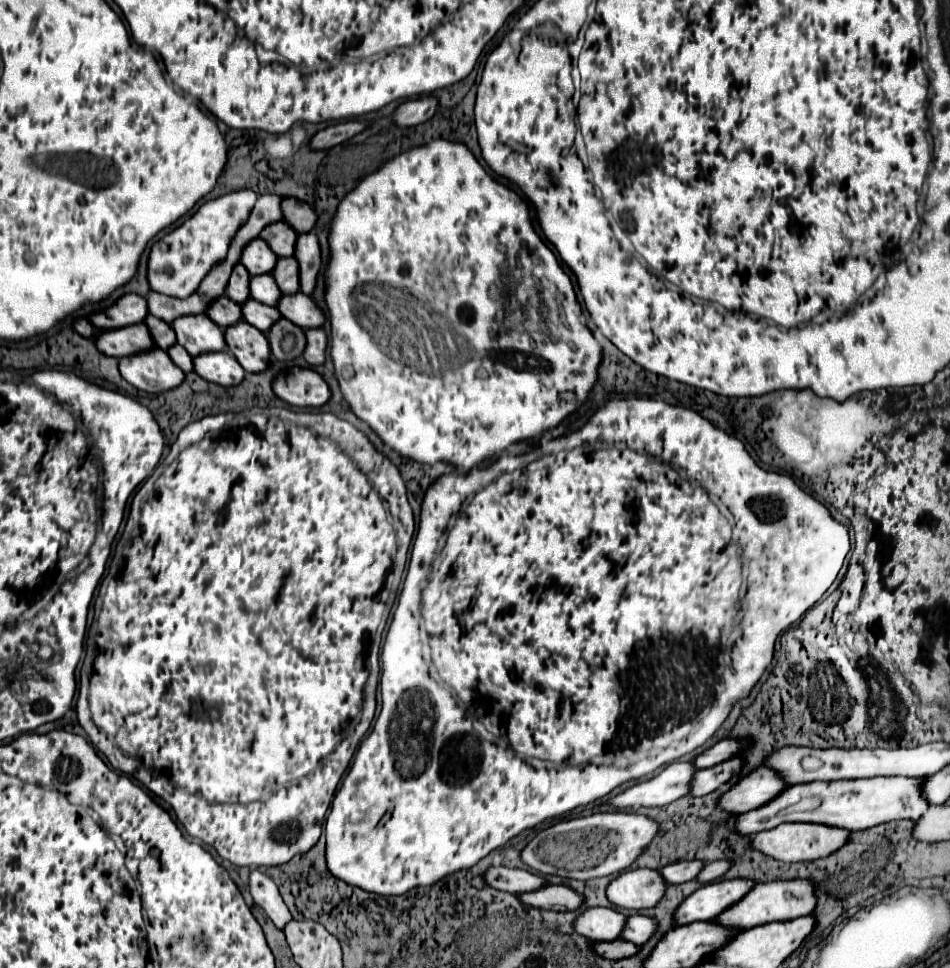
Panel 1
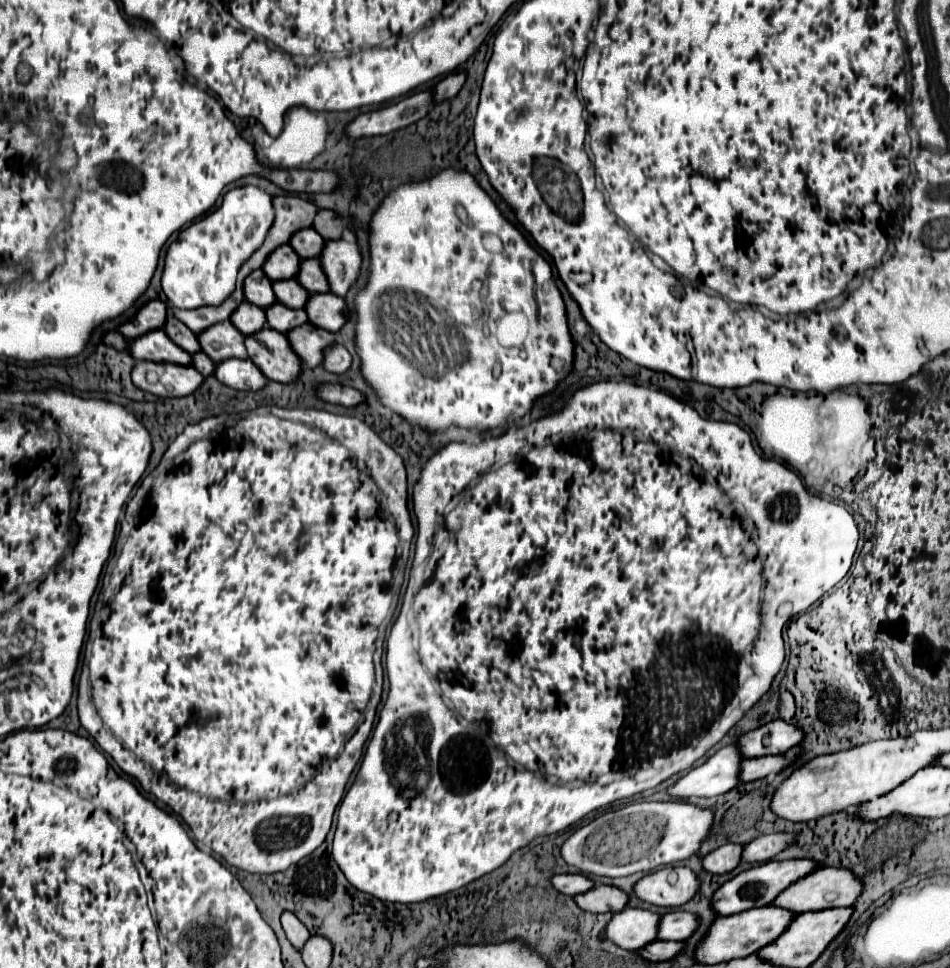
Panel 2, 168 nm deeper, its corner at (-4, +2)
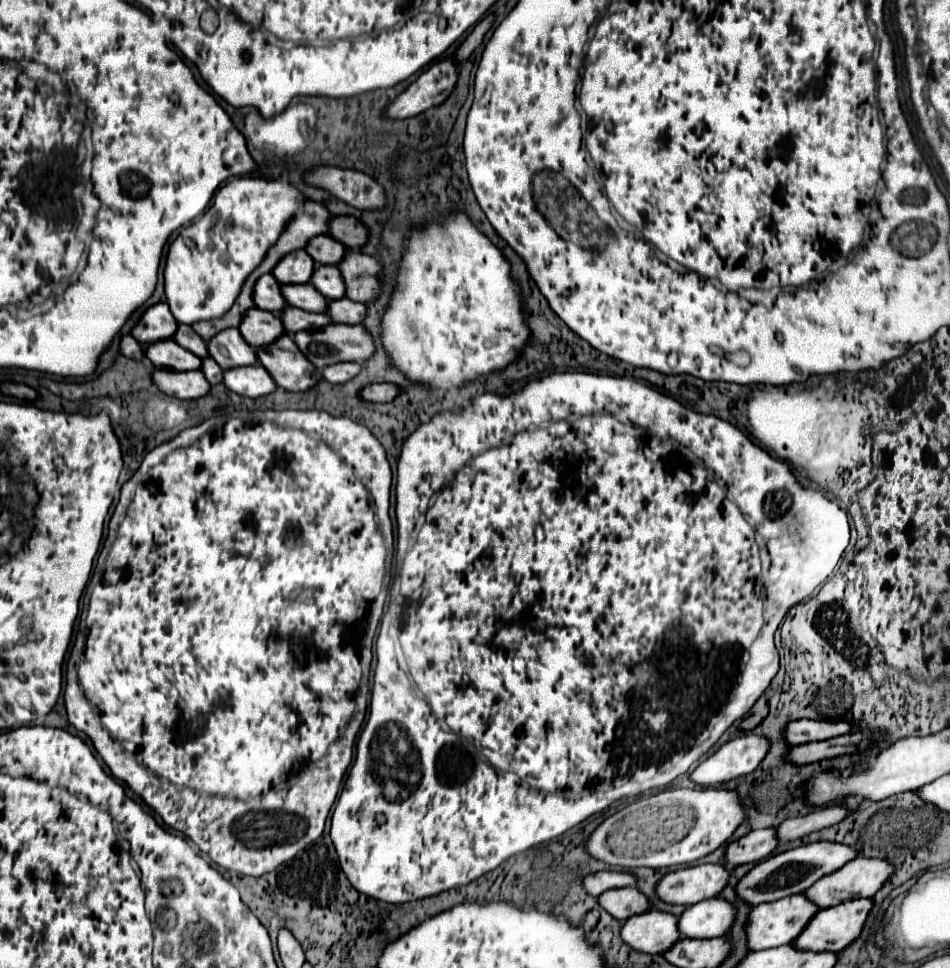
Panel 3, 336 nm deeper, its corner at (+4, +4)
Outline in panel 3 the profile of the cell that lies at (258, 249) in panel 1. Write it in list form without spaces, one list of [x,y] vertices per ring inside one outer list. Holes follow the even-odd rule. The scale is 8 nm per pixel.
[[[296,250],[284,256],[274,268],[274,276],[280,284],[306,284],[312,278],[314,262],[304,250]]]

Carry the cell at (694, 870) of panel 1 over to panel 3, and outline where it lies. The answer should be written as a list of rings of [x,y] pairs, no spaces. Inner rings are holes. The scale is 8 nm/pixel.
[[[764,828],[764,830],[752,830],[740,840],[734,840],[726,848],[726,860],[730,866],[740,866],[748,862],[758,862],[766,856],[770,856],[778,846],[776,840],[776,828]]]

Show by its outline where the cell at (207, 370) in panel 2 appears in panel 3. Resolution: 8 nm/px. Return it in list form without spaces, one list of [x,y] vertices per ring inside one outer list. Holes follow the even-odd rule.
[[[204,358],[202,360],[202,372],[204,372],[204,376],[206,376],[206,380],[210,382],[210,384],[220,384],[222,380],[224,380],[224,372],[222,372],[222,368],[214,362],[214,358]]]

